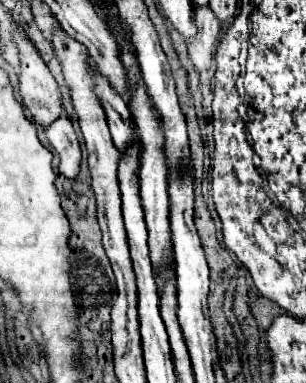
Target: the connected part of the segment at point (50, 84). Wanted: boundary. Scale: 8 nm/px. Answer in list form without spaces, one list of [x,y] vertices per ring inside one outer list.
[[[14,30],[12,40],[18,48],[20,58],[18,92],[22,96],[22,102],[36,122],[48,126],[62,112],[58,84],[34,44],[22,32]]]

